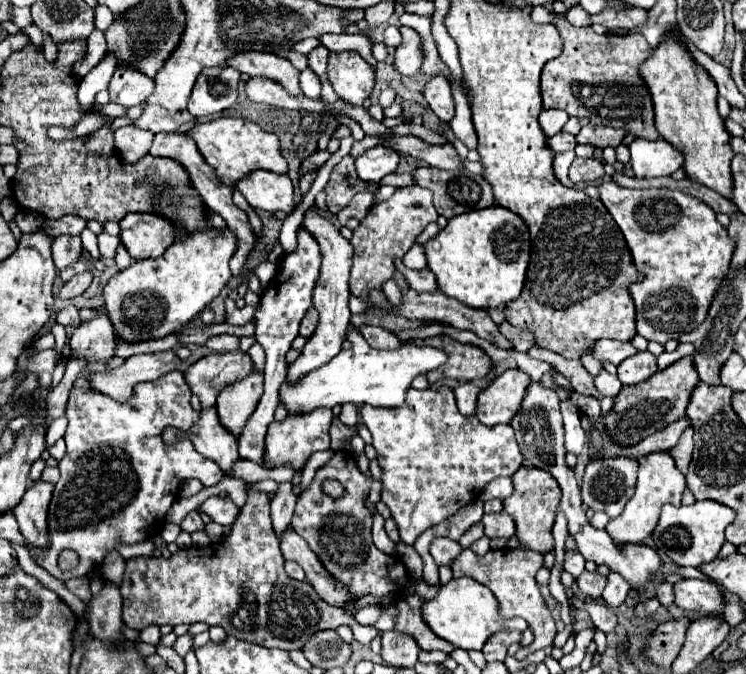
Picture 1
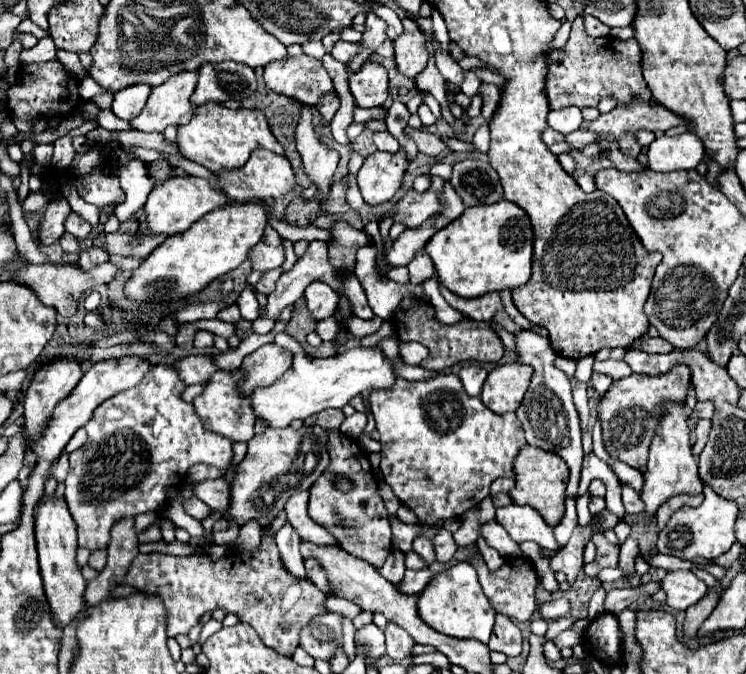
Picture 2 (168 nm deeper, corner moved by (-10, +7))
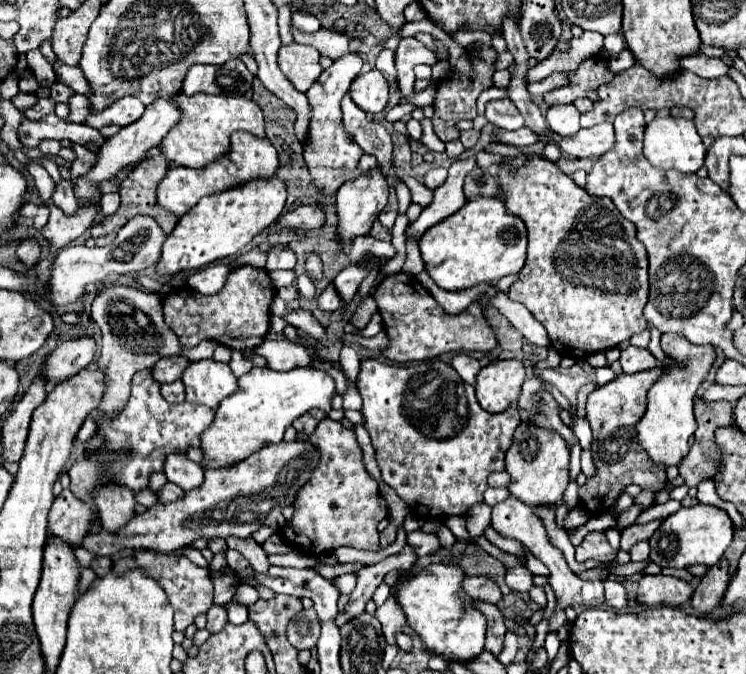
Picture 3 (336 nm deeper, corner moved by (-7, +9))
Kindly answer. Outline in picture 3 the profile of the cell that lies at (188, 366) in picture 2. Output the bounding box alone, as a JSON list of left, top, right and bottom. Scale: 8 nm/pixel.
[150,357,190,383]

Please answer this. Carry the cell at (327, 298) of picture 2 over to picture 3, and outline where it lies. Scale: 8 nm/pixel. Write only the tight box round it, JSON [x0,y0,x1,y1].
[306,253,322,281]

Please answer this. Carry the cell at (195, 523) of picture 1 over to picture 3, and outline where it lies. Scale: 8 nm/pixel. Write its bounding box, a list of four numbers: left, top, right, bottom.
[158,483,184,503]

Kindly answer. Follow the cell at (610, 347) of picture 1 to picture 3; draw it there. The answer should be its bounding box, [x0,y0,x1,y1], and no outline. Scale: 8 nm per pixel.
[636,333,716,467]

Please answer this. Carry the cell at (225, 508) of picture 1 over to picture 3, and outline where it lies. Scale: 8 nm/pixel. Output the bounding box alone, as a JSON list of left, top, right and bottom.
[164,453,204,491]

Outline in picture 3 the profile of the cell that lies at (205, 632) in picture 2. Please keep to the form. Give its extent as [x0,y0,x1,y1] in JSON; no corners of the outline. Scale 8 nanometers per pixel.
[206,605,228,633]

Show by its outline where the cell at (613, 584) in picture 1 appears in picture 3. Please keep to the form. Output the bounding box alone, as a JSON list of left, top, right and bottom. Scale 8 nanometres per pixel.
[620,519,664,551]

